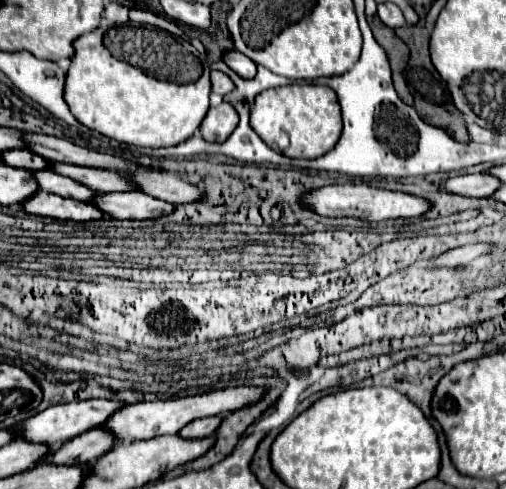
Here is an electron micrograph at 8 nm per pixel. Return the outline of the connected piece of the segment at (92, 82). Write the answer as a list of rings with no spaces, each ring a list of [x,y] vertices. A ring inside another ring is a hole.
[[[95,29],[75,39],[75,53],[67,69],[63,99],[73,117],[85,127],[137,147],[171,147],[191,137],[209,109],[209,67],[199,71],[195,81],[171,79],[175,73],[167,69],[169,79],[155,79],[137,67],[113,57],[103,45],[103,31]]]

